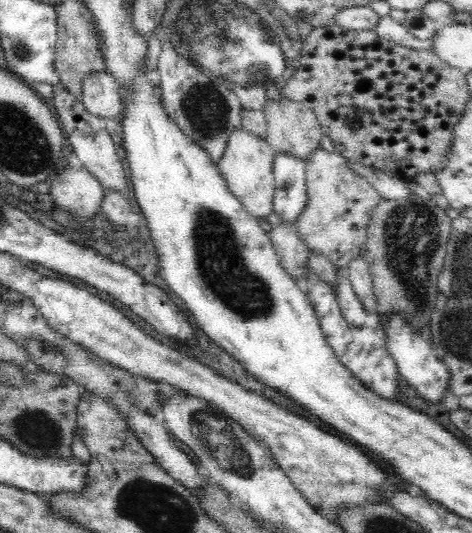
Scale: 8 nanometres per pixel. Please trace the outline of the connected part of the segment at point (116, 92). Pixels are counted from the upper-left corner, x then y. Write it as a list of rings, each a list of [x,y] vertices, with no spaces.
[[[89,73],[83,79],[81,103],[91,115],[101,119],[119,117],[123,113],[123,87],[109,73]]]

